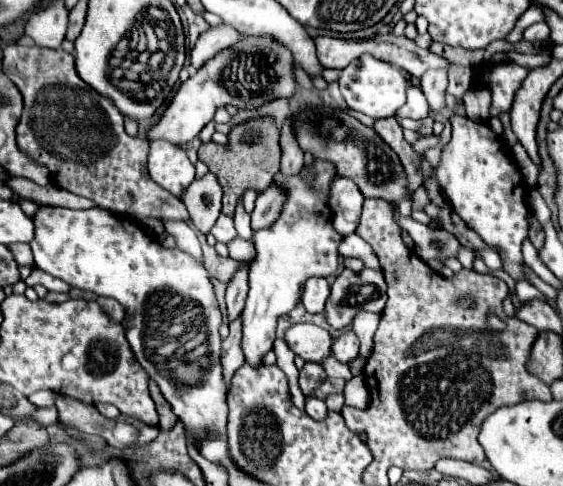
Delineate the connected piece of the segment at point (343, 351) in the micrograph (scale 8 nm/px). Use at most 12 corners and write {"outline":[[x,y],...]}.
{"outline":[[342,332],[332,344],[332,356],[348,364],[358,356],[354,332]]}

